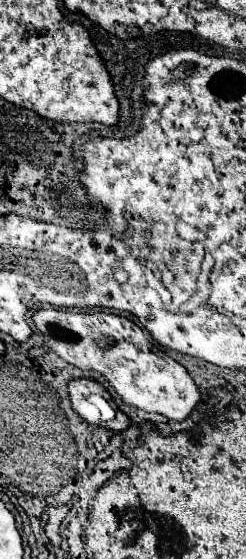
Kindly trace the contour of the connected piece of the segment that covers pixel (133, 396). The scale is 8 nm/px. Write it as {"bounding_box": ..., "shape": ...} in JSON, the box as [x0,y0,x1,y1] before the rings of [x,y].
{"bounding_box":[34,309,200,421],"shape":[[[40,309],[34,315],[36,329],[50,349],[80,369],[100,373],[124,399],[124,403],[160,413],[174,421],[184,421],[200,401],[200,391],[188,371],[160,349],[134,321],[112,313],[76,313],[60,309]]]}

